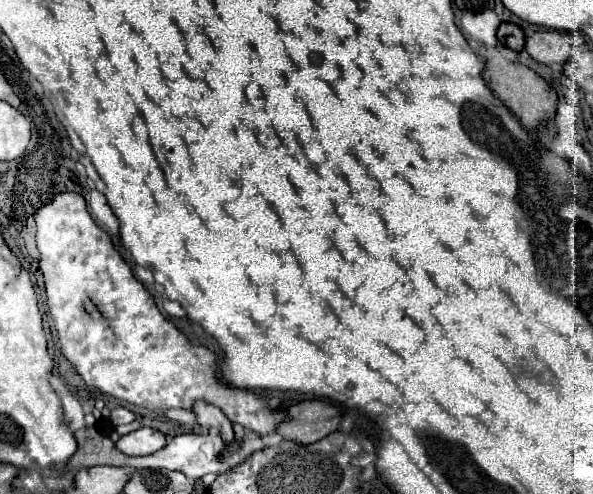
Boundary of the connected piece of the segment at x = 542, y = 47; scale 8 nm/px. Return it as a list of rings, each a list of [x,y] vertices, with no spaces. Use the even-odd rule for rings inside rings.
[[[536,31],[526,37],[526,51],[540,63],[568,63],[576,47],[576,35],[562,31]]]

